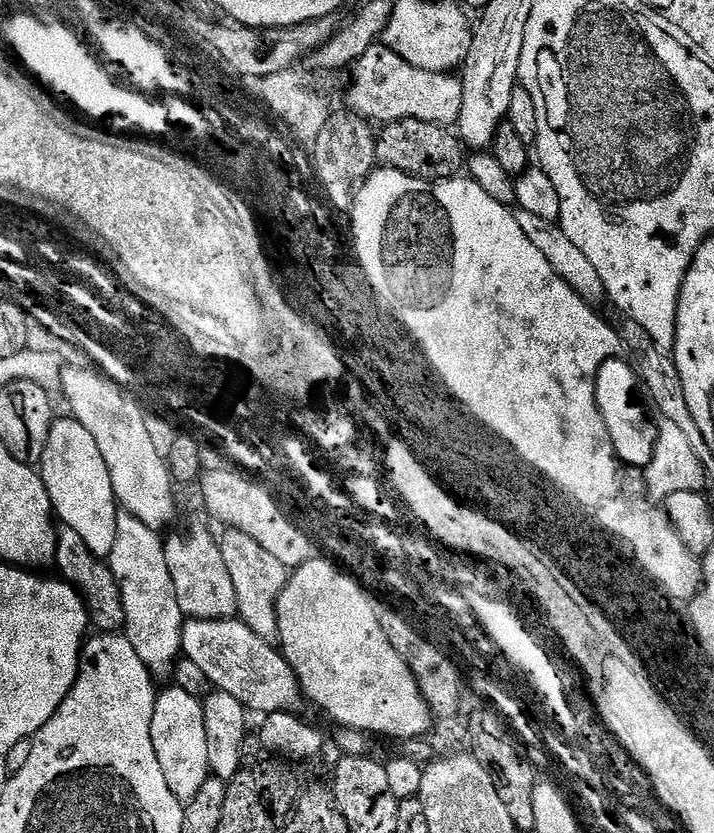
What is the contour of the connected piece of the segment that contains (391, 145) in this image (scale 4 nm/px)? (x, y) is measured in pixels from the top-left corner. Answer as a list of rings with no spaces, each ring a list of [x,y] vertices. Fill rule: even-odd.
[[[396,120],[392,123],[385,123],[379,129],[376,137],[376,158],[381,165],[389,168],[396,168],[408,176],[417,176],[419,180],[435,182],[438,180],[450,180],[457,175],[456,172],[465,167],[466,148],[459,135],[440,124],[432,124],[430,121]]]

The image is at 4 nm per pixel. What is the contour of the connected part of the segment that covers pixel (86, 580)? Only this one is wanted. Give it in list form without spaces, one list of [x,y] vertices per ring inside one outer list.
[[[75,523],[57,527],[55,567],[60,567],[59,575],[80,589],[84,604],[88,608],[88,619],[93,629],[100,632],[119,633],[124,626],[124,607],[122,606],[122,590],[115,574],[108,569],[107,563],[100,560],[97,553],[88,544]]]

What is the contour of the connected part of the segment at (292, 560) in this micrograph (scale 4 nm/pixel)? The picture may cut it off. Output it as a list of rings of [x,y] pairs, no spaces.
[[[216,466],[213,472],[211,470],[205,471],[199,481],[198,488],[204,491],[205,506],[218,519],[225,520],[225,525],[250,534],[261,546],[270,550],[270,554],[274,554],[274,558],[278,558],[278,562],[282,562],[288,569],[295,570],[306,562],[317,559],[317,545],[311,545],[307,540],[304,540],[303,536],[300,536],[299,532],[295,531],[295,528],[286,524],[276,507],[273,507],[268,496],[265,496],[259,488],[237,480],[235,476],[225,475],[224,466]]]

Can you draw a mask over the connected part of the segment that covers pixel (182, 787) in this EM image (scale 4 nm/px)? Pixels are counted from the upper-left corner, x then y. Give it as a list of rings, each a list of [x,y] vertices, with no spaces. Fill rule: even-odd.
[[[170,686],[156,697],[154,718],[150,722],[150,738],[154,742],[154,754],[158,754],[158,766],[166,774],[170,790],[182,802],[187,802],[202,790],[202,782],[210,775],[208,763],[210,753],[206,750],[206,718],[204,701],[190,694],[185,688]]]

